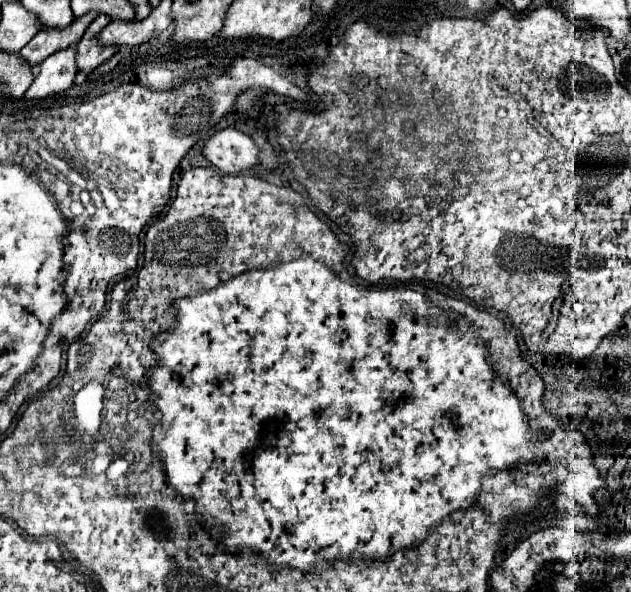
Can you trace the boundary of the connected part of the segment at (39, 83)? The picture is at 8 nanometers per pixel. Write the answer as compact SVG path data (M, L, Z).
M75 46L61 50L39 64L37 76L23 98L41 100L67 90L77 74L75 66Z

